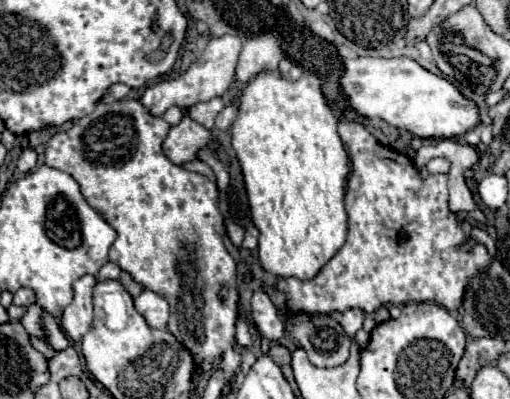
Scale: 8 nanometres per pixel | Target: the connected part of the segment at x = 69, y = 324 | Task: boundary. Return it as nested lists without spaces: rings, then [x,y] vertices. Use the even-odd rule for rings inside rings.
[[[82,276],[80,280],[76,280],[74,302],[62,314],[60,326],[72,342],[82,340],[82,336],[90,330],[90,324],[94,318],[94,306],[92,306],[94,284],[96,284],[94,276]]]

